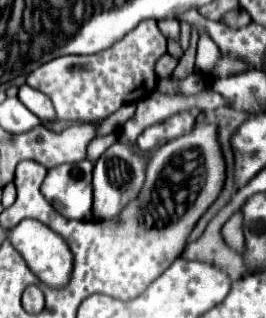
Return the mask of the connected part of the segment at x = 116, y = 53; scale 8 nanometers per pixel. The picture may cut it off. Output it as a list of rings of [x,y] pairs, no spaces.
[[[154,19],[142,21],[112,47],[94,55],[64,55],[34,69],[26,83],[50,97],[56,119],[68,123],[96,123],[126,103],[148,97],[158,83],[154,63],[166,53],[166,37]]]

